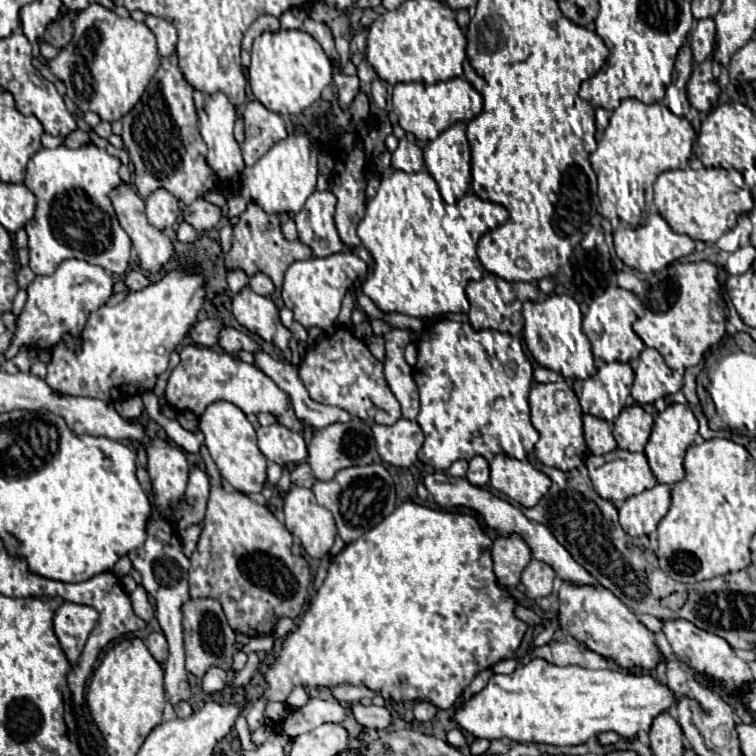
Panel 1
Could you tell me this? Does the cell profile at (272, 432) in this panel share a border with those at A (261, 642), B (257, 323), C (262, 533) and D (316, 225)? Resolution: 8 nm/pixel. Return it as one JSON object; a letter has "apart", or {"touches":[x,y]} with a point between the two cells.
{"A":"apart","B":"apart","C":"apart","D":"apart"}

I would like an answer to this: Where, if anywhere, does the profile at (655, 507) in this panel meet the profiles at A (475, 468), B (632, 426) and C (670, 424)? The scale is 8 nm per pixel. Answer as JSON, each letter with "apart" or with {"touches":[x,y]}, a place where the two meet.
{"A":"apart","B":"apart","C":{"touches":[665,483]}}

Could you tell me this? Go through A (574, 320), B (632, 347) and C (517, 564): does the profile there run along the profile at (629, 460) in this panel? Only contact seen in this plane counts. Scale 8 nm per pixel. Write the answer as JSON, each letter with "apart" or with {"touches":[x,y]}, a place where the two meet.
{"A":"apart","B":"apart","C":"apart"}

